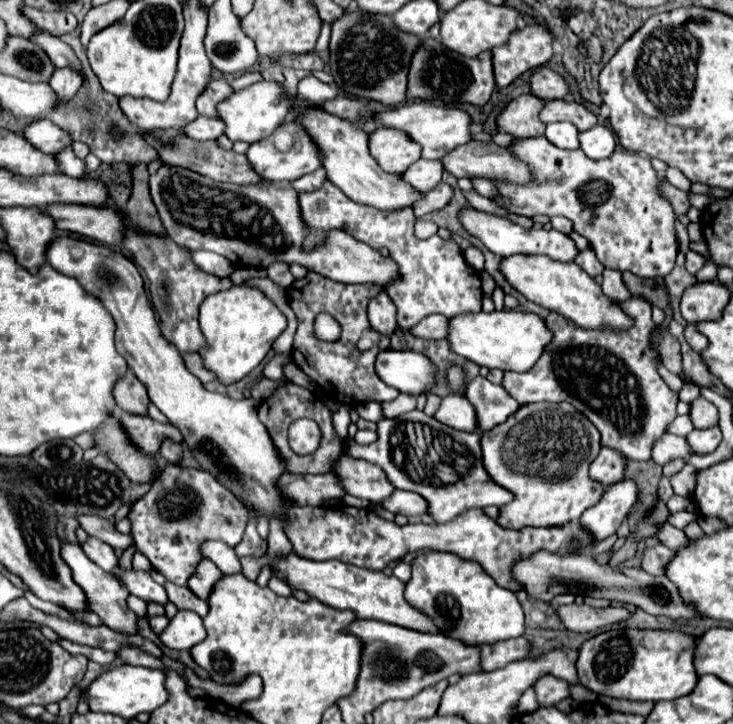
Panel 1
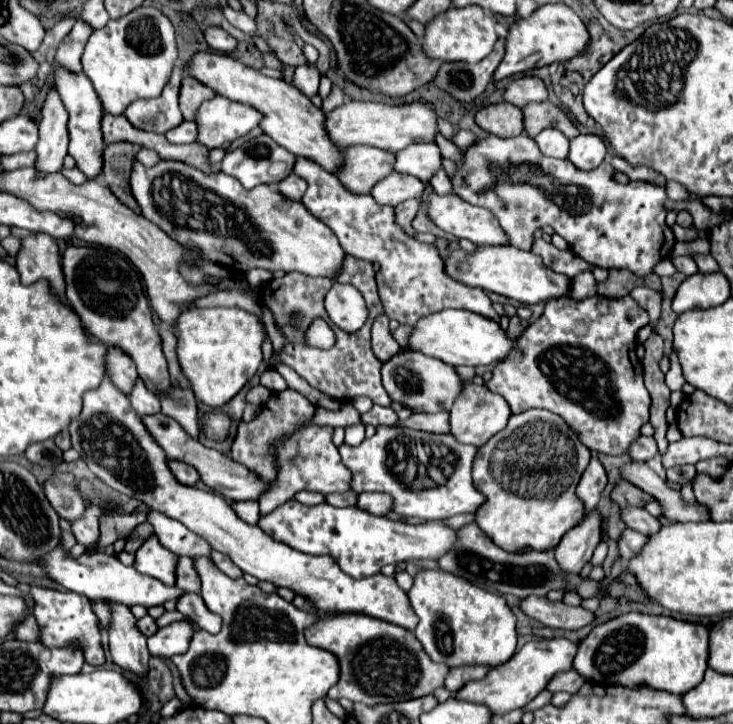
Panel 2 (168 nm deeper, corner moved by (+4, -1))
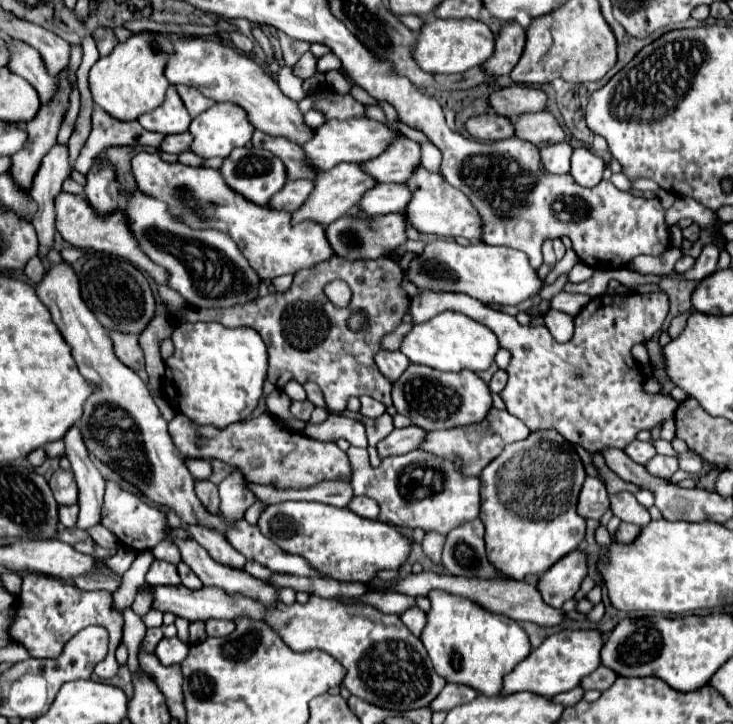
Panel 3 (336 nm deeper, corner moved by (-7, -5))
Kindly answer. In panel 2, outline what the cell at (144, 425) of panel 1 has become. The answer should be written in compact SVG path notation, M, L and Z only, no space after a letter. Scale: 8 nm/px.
M155 413L149 417L143 417L143 421L145 421L145 427L149 429L149 433L153 435L153 439L165 449L167 459L185 461L185 463L193 465L199 471L201 481L209 489L221 493L223 497L233 499L233 501L249 501L249 499L257 499L269 487L267 483L261 483L257 477L253 477L253 473L249 473L247 469L241 469L241 465L237 465L235 461L229 461L229 455L223 455L215 449L209 449L209 447L201 445L197 439L193 439L191 435L187 435L185 429L175 419L167 417L163 413Z

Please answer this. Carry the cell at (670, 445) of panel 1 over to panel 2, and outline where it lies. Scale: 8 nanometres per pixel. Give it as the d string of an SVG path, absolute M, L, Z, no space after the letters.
M639 437L629 445L627 455L633 461L649 461L657 453L657 443L653 437Z

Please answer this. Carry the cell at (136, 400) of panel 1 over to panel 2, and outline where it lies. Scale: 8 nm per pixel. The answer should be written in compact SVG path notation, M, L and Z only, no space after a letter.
M107 347L107 357L105 357L106 367L111 371L113 383L123 391L123 393L131 393L135 379L138 378L137 369L133 359L119 347Z

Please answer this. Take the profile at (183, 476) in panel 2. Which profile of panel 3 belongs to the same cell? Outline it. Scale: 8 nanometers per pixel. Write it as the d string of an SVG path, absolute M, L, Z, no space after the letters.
M196 481L196 495L212 513L218 511L220 497L218 497L218 487L212 481Z

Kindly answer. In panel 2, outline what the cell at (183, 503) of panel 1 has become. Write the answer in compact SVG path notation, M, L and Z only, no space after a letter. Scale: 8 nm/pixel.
M155 537L147 539L139 547L137 557L135 557L135 569L139 573L155 577L165 585L175 583L175 565L177 565L177 557L173 557L173 553L161 549L161 545L157 545Z

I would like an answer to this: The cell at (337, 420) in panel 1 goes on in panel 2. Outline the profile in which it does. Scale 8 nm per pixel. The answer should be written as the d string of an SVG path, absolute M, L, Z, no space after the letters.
M307 425L293 433L291 437L279 439L273 443L275 447L275 461L279 465L277 477L271 481L269 489L259 495L259 507L261 513L271 513L277 505L283 501L291 499L297 491L309 489L317 493L341 493L341 491L351 491L349 489L349 469L341 463L341 457L337 453L337 447L331 441L333 437L333 427L319 427L319 425Z

